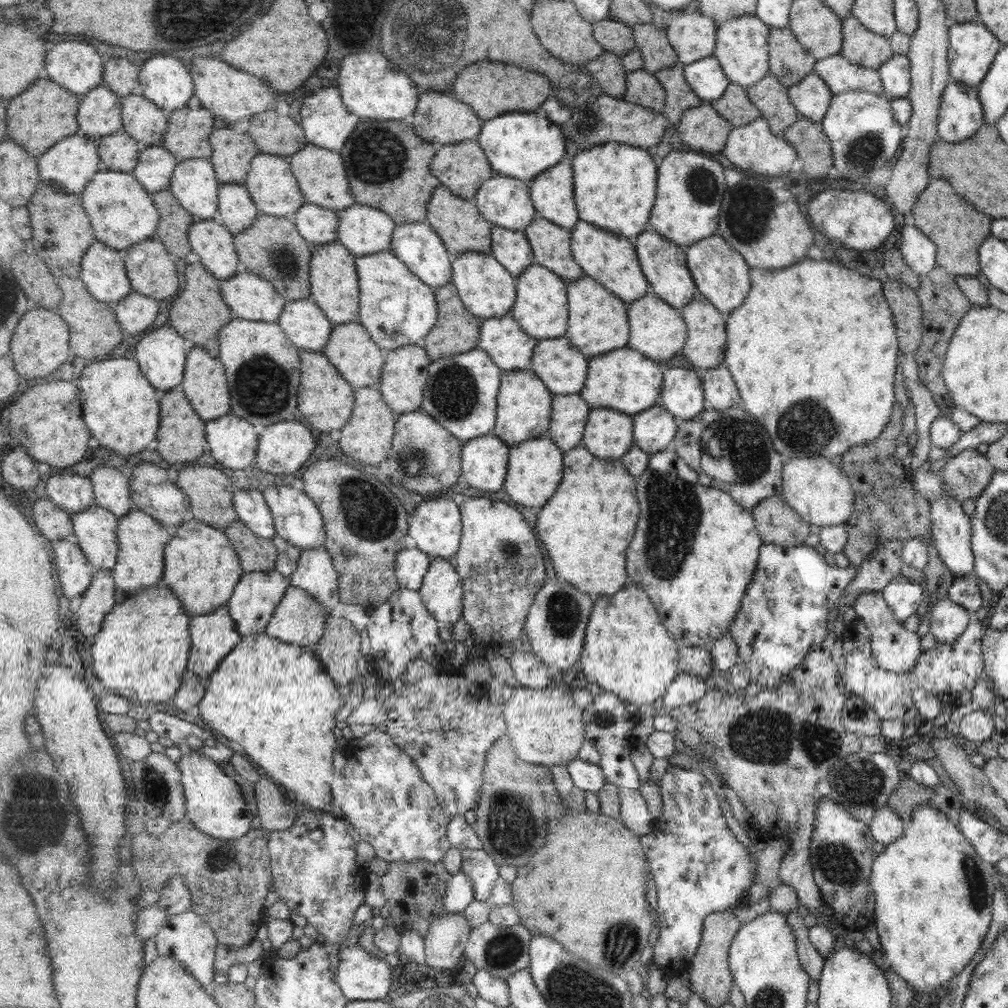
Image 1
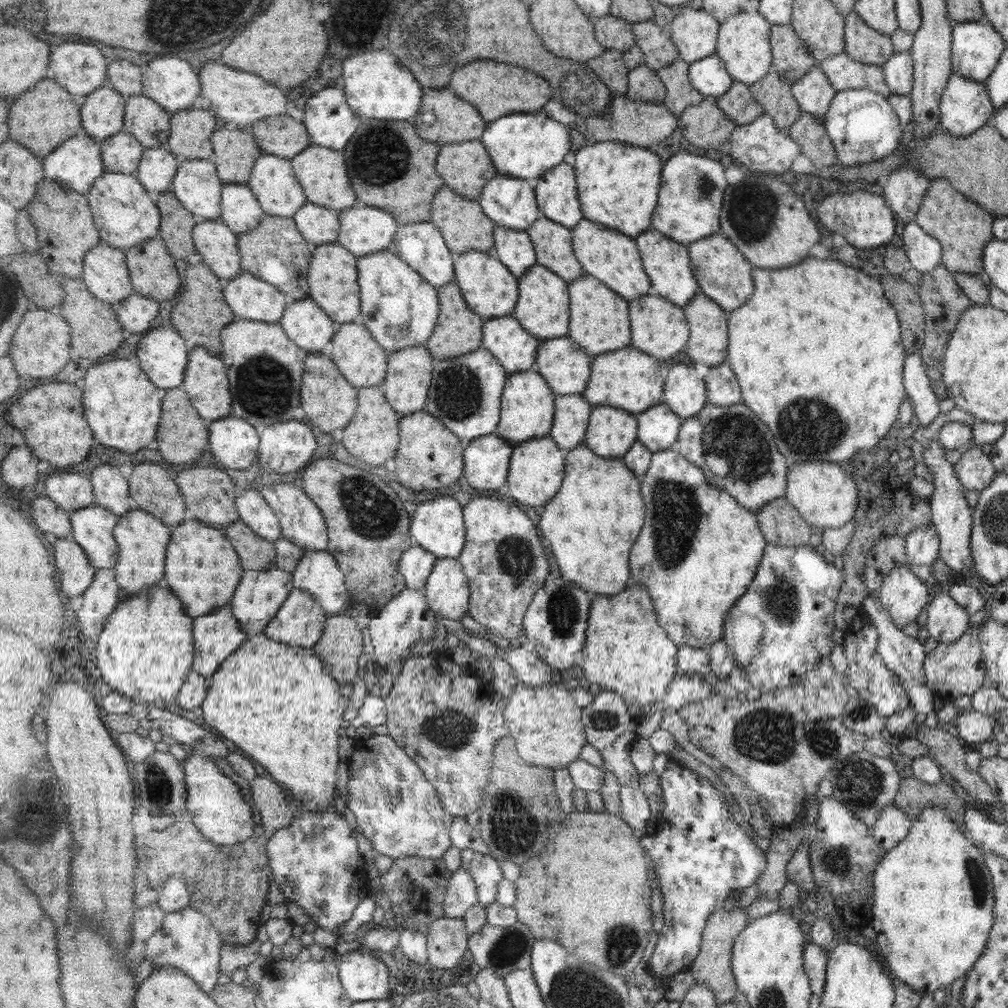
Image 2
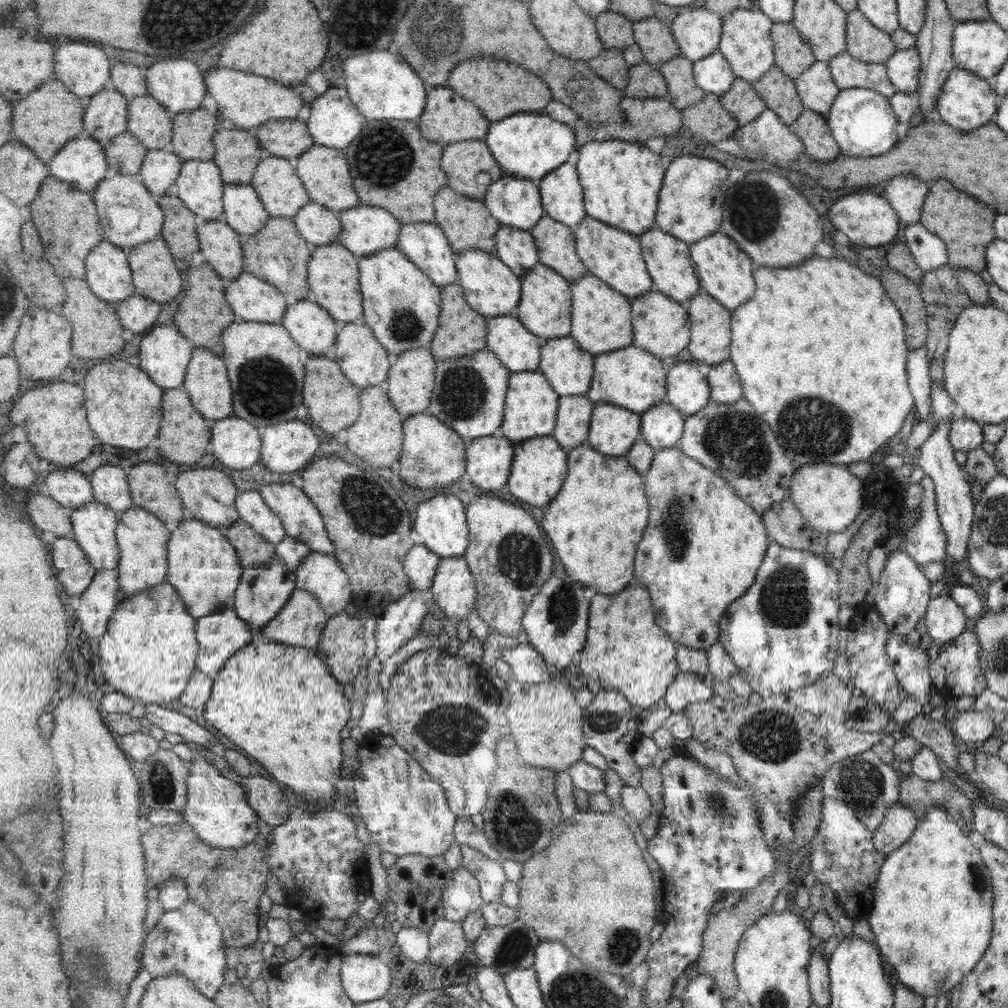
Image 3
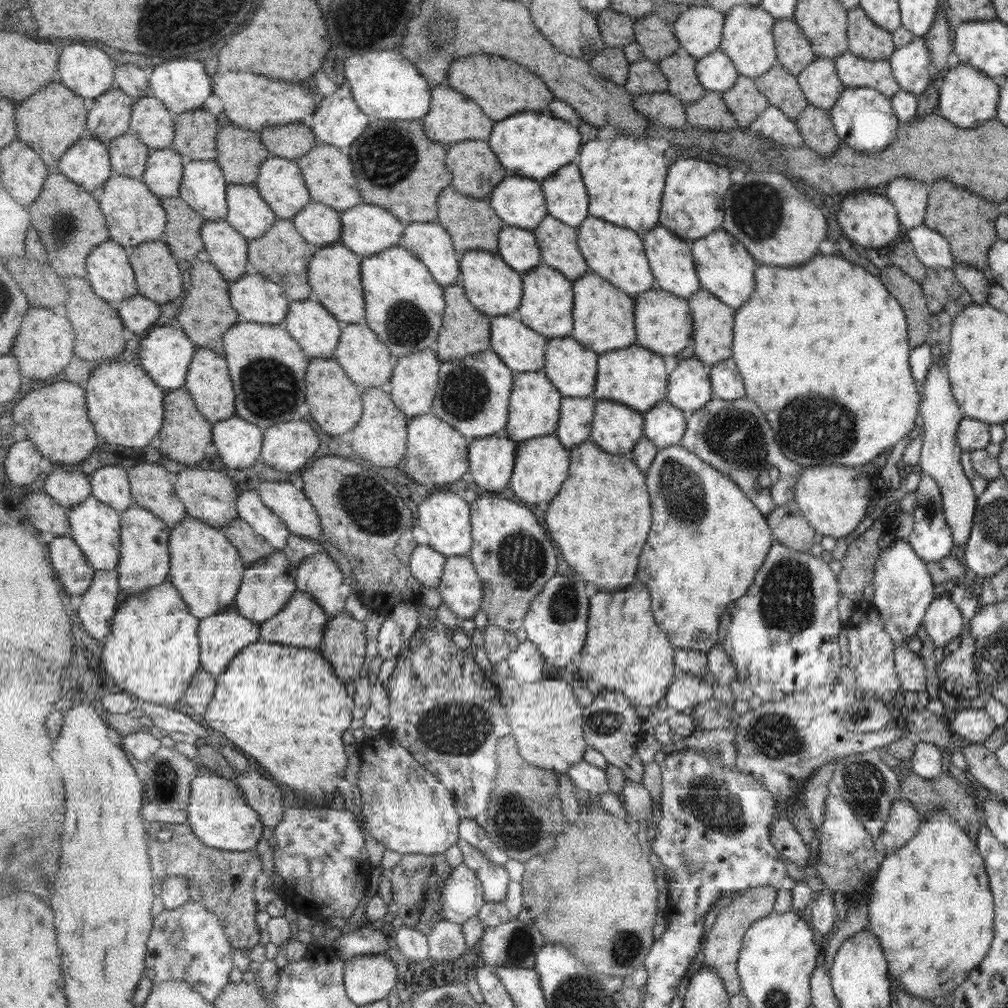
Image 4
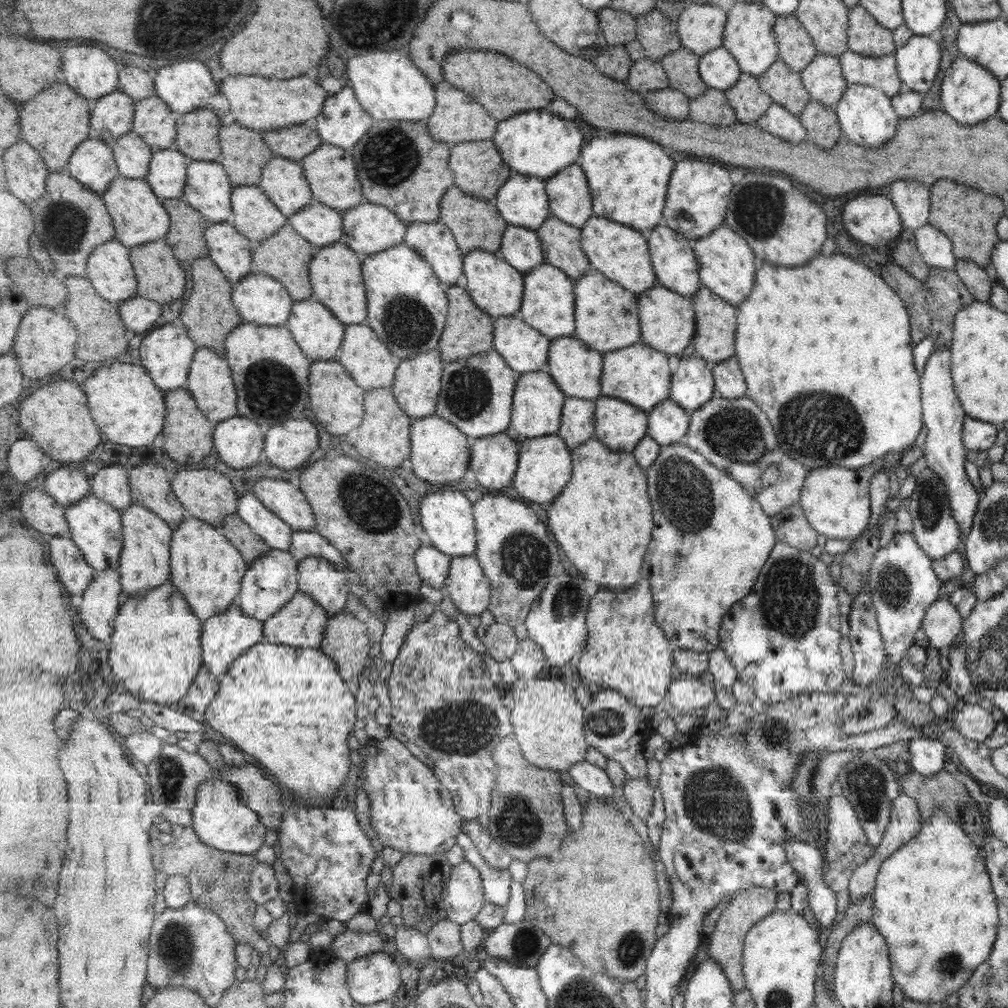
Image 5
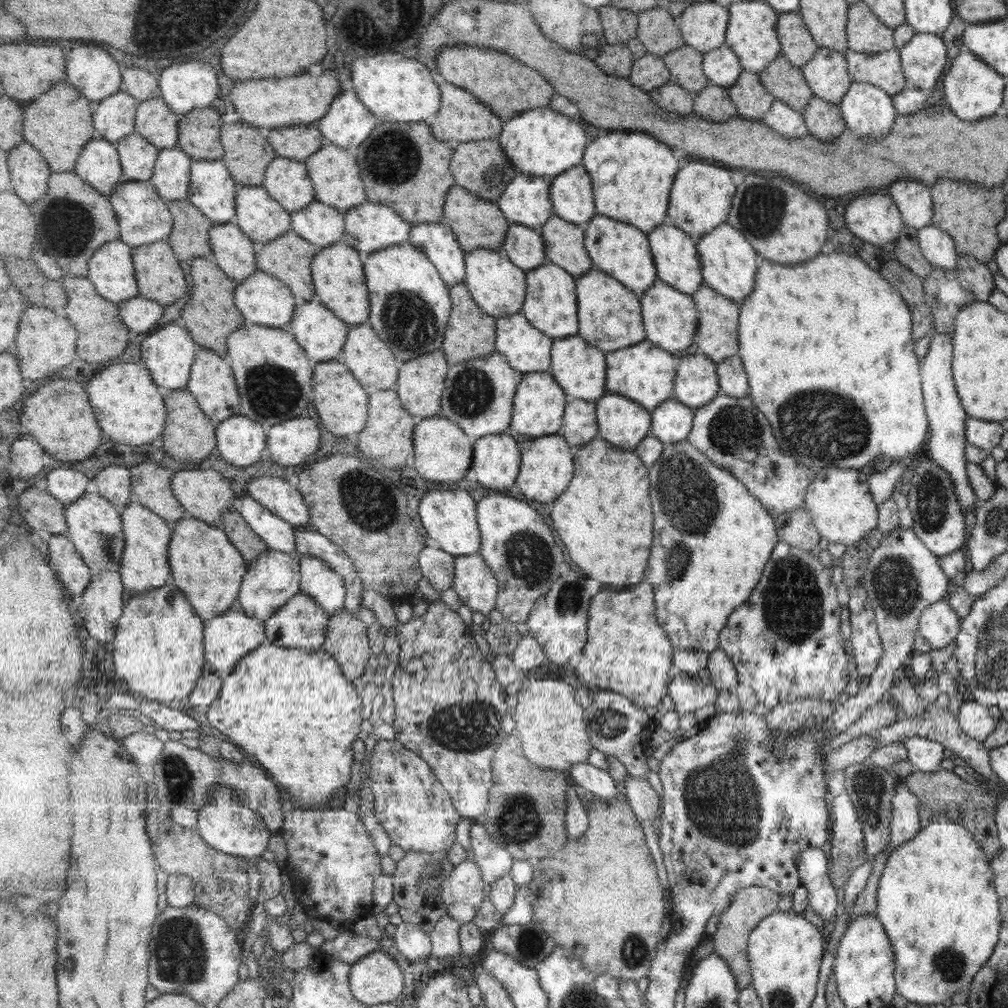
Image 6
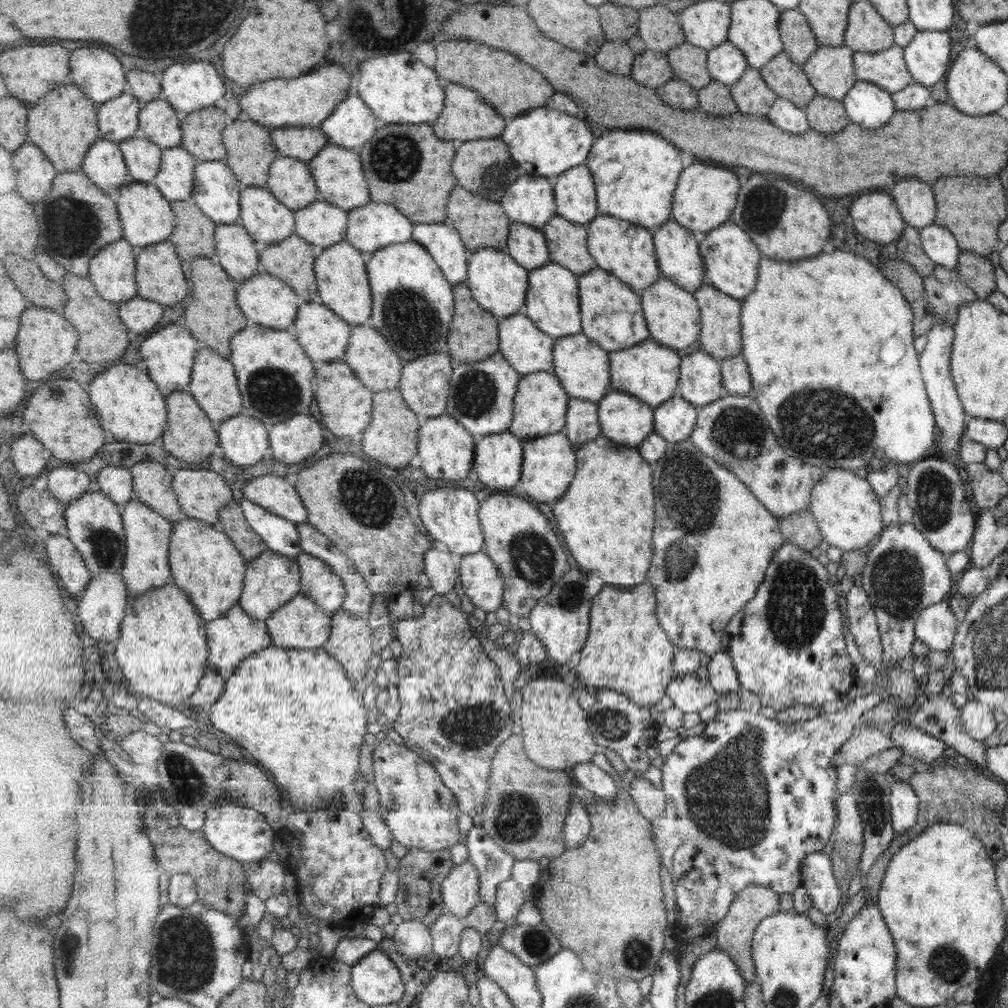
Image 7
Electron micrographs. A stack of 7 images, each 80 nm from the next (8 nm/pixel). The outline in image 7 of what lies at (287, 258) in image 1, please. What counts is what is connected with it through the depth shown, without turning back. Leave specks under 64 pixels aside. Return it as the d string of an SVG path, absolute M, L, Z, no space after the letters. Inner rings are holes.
M291 235L284 241L267 245L267 247L260 252L260 261L263 271L278 278L284 279L294 288L296 293L305 298L301 298L304 302L321 302L319 294L319 287L317 280L315 280L315 272L313 272L313 264L315 264L315 252L313 246L299 235Z

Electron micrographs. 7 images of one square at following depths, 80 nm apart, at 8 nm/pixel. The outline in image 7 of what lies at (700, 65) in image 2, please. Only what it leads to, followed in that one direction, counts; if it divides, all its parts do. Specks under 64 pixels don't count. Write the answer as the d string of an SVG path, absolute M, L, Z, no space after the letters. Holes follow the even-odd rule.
M731 41L708 51L709 73L715 81L735 85L750 68L747 54Z

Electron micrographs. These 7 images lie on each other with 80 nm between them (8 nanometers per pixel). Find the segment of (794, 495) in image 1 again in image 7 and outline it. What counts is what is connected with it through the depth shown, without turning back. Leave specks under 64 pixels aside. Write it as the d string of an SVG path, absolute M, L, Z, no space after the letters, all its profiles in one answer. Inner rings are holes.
M826 470L823 478L812 490L808 511L815 518L825 543L843 553L869 546L869 542L874 542L883 530L879 499L873 494L866 480L858 478L852 471Z

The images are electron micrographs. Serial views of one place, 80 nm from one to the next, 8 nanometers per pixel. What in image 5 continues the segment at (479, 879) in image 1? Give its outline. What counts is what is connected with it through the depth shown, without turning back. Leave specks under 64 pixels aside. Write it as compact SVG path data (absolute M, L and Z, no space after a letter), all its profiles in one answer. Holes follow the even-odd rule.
M463 830L457 836L457 845L464 848L466 860L473 863L475 868L481 872L486 901L506 908L511 900L511 886L514 881L510 869L493 868L481 856L476 844Z

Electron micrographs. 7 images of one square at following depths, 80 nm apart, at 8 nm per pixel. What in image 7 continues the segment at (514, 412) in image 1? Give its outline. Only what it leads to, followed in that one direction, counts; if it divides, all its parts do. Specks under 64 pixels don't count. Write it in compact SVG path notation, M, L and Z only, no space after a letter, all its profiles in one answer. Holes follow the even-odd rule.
M540 371L524 375L515 398L515 414L510 432L519 439L545 437L562 433L566 429L571 395L564 389L560 378L553 373Z

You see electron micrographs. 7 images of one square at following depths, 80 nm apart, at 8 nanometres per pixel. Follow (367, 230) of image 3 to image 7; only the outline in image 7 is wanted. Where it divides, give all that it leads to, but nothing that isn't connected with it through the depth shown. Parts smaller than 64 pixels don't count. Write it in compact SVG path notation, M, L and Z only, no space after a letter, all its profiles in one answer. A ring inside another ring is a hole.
M371 200L368 205L348 210L348 218L346 240L367 256L385 246L414 240L416 224L389 203Z

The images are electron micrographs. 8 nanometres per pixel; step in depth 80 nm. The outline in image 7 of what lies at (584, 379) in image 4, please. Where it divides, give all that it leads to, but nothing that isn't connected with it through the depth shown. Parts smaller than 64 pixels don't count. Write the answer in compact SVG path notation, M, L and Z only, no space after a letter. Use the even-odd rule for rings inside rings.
M583 332L556 339L555 367L555 374L560 378L564 389L568 391L571 398L599 404L600 400L612 390L610 352Z

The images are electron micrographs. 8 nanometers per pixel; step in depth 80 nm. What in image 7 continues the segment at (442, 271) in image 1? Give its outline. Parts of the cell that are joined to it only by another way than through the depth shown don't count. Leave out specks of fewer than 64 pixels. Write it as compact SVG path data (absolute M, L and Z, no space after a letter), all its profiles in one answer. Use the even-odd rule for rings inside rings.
M426 223L415 226L414 240L420 242L444 271L453 285L468 280L469 250L459 229L450 223Z

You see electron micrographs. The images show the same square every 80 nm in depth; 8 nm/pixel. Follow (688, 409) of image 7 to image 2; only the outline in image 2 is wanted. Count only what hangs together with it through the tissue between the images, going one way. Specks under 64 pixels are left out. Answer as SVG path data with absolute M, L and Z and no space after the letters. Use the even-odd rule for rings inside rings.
M663 401L658 406L636 414L639 422L638 441L656 453L676 448L683 419Z

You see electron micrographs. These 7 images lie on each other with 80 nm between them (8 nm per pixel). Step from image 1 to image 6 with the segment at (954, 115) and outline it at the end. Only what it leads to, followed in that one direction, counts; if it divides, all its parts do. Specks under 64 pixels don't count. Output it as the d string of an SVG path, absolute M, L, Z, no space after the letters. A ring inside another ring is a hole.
M965 48L965 52L960 51L953 58L947 74L941 80L945 105L961 120L971 121L991 116L1001 106L1003 87L1006 82L1007 77L995 73Z

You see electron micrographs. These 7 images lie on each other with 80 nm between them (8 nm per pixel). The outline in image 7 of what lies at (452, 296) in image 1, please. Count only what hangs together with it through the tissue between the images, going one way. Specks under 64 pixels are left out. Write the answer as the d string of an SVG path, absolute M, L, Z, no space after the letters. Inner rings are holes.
M457 284L453 287L456 297L456 314L453 317L453 334L448 336L449 353L460 363L472 363L491 357L500 352L500 325L499 319L476 301L467 284Z

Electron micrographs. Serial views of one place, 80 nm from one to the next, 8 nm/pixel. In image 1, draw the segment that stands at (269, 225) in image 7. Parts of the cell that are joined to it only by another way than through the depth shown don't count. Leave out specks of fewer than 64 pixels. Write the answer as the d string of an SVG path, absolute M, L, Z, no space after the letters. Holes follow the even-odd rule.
M237 183L220 185L219 212L223 225L234 235L254 226L262 214L248 187Z

